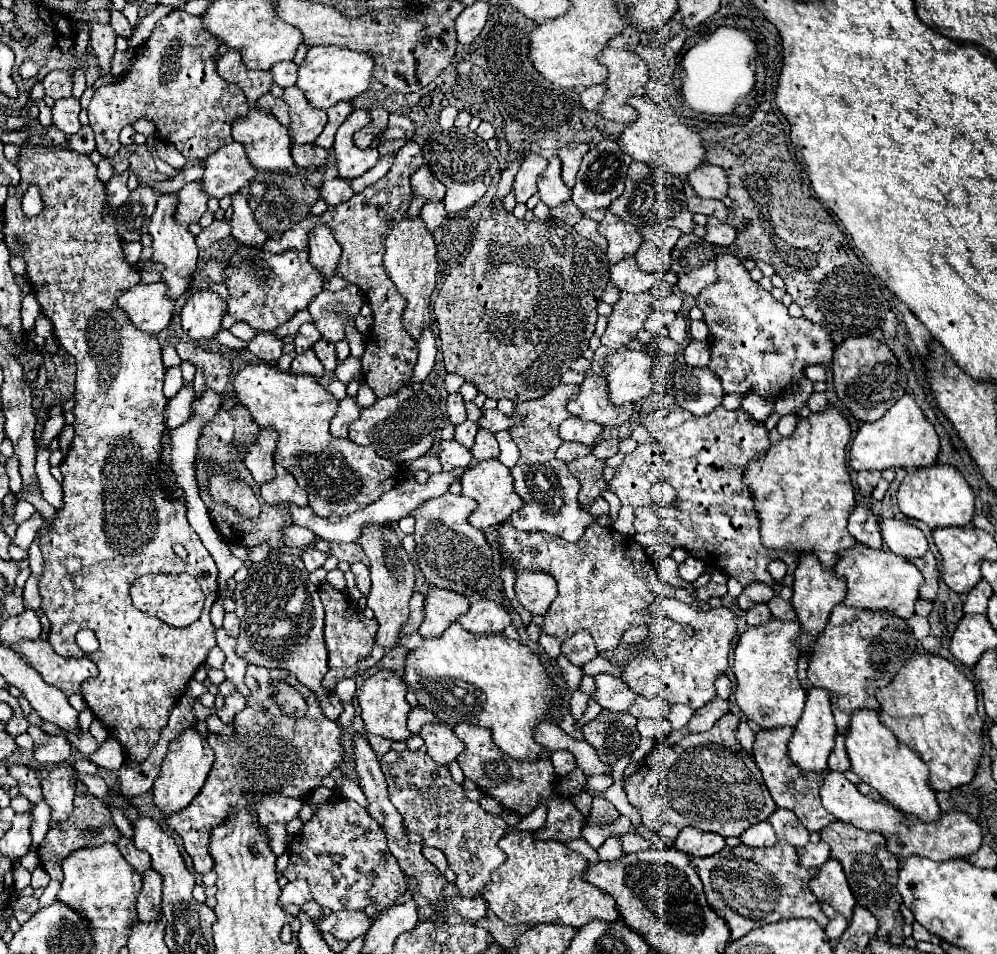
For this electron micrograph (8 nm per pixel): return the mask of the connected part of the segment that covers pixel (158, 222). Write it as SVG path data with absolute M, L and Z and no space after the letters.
M159 194L157 200L157 210L151 216L151 224L149 224L149 234L153 238L153 256L151 262L159 262L163 264L163 272L161 272L161 280L167 286L165 296L171 300L179 300L193 282L193 274L197 268L197 246L195 246L195 238L189 232L189 228L181 228L181 224L177 224L177 220L173 220L173 204L177 202L175 194L171 196L163 196Z

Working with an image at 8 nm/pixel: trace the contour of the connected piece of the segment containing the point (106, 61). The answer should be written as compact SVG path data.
M91 24L91 48L97 56L97 66L101 70L101 76L107 76L111 72L111 62L115 54L115 38L117 34L109 24Z

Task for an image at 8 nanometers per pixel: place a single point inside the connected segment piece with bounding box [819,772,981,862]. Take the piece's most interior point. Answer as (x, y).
(955, 835)

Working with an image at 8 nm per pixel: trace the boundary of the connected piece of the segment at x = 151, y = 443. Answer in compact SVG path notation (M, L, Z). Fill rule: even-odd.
M23 146L21 148L21 156L17 160L17 168L21 172L21 182L17 188L9 188L9 196L7 196L7 202L5 202L5 226L3 226L3 234L5 234L5 244L11 252L19 252L25 262L27 262L27 278L33 286L33 292L37 296L37 302L41 304L41 310L43 314L53 322L53 334L55 338L59 340L59 346L65 348L69 354L75 356L77 360L77 382L75 382L75 408L73 408L73 414L75 414L75 422L73 422L73 428L75 428L75 436L73 436L73 442L71 442L71 450L69 454L65 456L63 464L61 464L61 474L63 474L63 508L57 510L51 526L47 528L47 532L41 536L41 554L43 554L43 574L41 574L41 580L39 580L39 594L41 594L41 608L45 610L45 616L51 620L51 634L49 634L49 644L53 646L53 650L61 656L71 656L71 658L81 658L83 656L83 650L77 646L75 642L75 634L83 628L89 628L95 632L97 640L99 640L99 650L93 652L93 654L85 654L89 660L93 660L99 668L99 676L92 677L83 682L81 686L81 694L87 702L87 706L93 710L93 714L97 716L97 720L101 720L105 724L105 728L109 730L109 734L113 738L119 740L119 744L123 746L127 758L131 762L137 762L141 764L145 760L145 756L149 756L149 752L155 748L157 740L159 740L159 734L161 734L161 728L165 728L165 724L169 722L169 714L171 710L175 708L177 700L185 694L187 690L187 684L189 680L193 678L195 670L205 662L209 650L215 646L215 626L211 624L209 620L209 610L213 606L213 602L217 600L217 566L211 558L211 554L207 552L207 548L203 546L203 542L199 540L199 536L195 534L195 530L189 526L187 518L185 518L185 502L183 500L171 500L167 496L167 488L163 486L161 478L159 478L159 462L163 458L163 434L165 434L165 406L167 406L167 398L163 396L163 378L165 378L165 368L163 368L163 362L161 362L161 348L159 348L159 342L155 336L149 336L147 332L141 332L141 330L135 330L131 324L129 324L129 318L125 316L125 312L121 312L115 304L117 296L121 296L121 292L129 290L131 286L139 284L139 272L125 262L125 254L123 254L123 248L121 248L121 240L117 236L117 228L115 228L115 216L105 216L103 218L103 204L105 204L105 184L101 184L97 180L97 166L91 164L89 156L87 154L79 154L79 152L73 152L73 150L67 150L67 148L45 148L45 146ZM35 184L39 186L39 192L41 192L41 198L43 198L43 212L33 216L33 218L27 218L21 210L21 198L23 194L27 192L27 188ZM17 242L25 242L25 250L19 250L17 248ZM173 544L183 544L189 552L189 558L187 558L187 564L183 560L179 560L175 554L173 554ZM157 572L163 572L163 574L191 574L197 578L197 582L201 584L201 590L205 594L205 608L201 612L201 618L197 622L193 622L189 628L169 628L167 624L161 624L161 620L149 616L149 614L143 614L141 610L133 608L131 604L131 598L129 598L129 586L143 574L157 574Z

